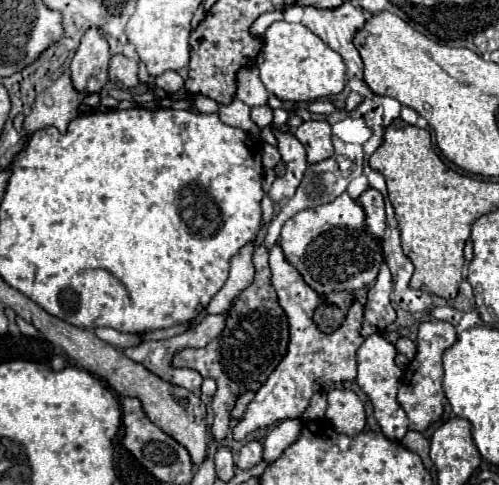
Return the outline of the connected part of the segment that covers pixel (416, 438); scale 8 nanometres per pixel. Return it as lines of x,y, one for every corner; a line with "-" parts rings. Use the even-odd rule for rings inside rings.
408,431
406,433
406,437
402,439
402,443
410,449
410,451
414,451
414,453
418,453
420,457
422,457
422,461
424,461
424,465
428,467
428,469
432,469
432,459
430,459
430,443
428,443
428,439
422,435
422,433
416,433
416,431

